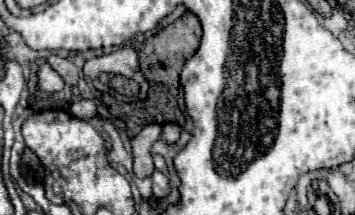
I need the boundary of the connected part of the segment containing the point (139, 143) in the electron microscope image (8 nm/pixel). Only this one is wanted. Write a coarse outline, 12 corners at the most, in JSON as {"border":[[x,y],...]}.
{"border":[[159,124],[145,126],[135,138],[133,172],[137,178],[153,174],[151,146],[161,136]]}

